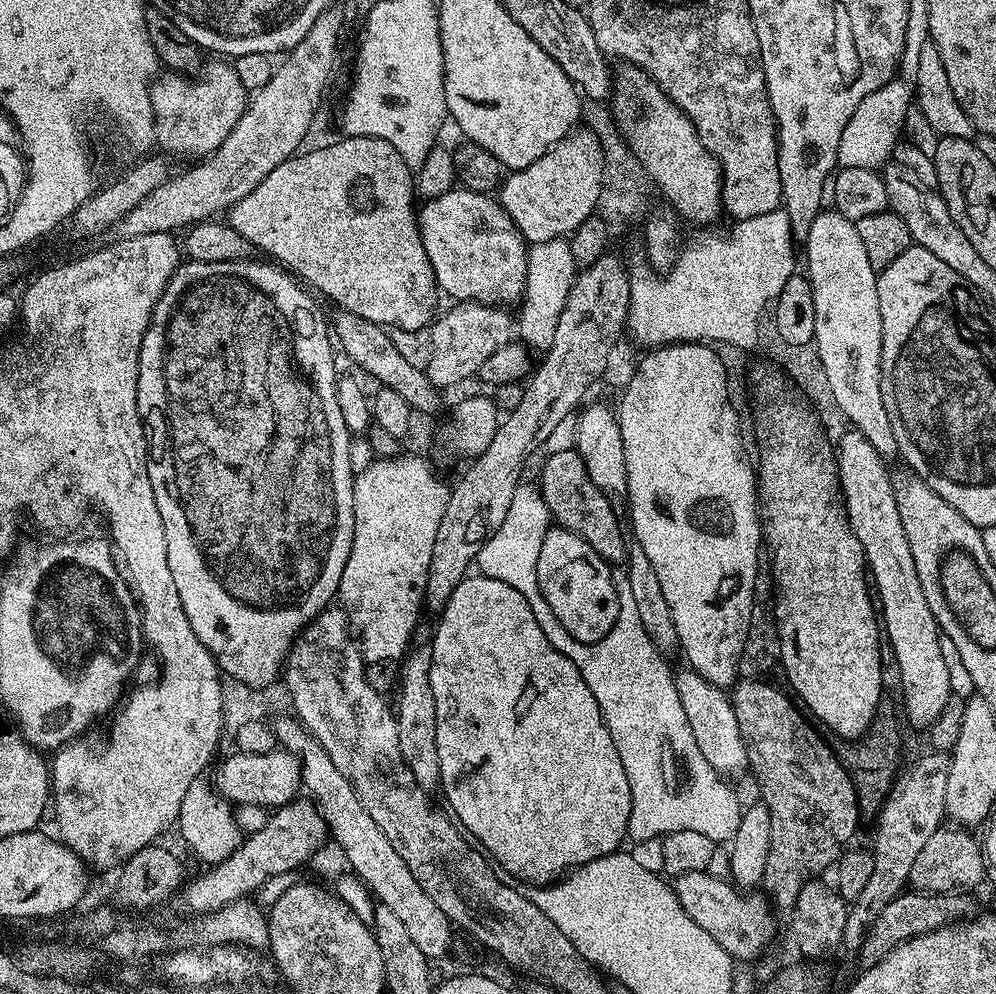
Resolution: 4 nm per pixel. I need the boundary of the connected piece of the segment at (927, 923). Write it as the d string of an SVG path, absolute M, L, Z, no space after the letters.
M915 890L901 892L892 899L890 906L883 908L882 914L878 914L874 926L870 926L858 953L861 965L864 968L874 966L882 962L882 958L886 958L886 954L890 954L890 950L894 950L902 942L939 928L947 928L949 924L971 917L974 909L968 899L964 894L925 894Z

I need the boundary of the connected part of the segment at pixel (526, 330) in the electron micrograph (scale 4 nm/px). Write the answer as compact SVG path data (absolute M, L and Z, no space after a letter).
M567 239L551 240L529 247L526 286L518 304L518 309L520 308L518 336L533 353L547 352L554 342L554 330L558 326L558 317L562 315L562 306L566 306L566 298L570 298L570 286L574 286L577 275L578 267Z

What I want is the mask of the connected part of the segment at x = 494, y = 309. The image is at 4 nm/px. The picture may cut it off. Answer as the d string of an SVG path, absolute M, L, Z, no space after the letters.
M456 302L451 306L449 312L441 311L437 315L428 340L428 381L441 390L470 379L483 364L485 367L491 361L496 351L514 340L514 316L507 307L471 302Z

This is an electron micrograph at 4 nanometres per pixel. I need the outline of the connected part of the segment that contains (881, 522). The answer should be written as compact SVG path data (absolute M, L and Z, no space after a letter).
M848 430L848 433L841 438L840 444L838 440L838 455L836 457L836 465L840 471L840 488L844 491L844 505L848 511L848 521L854 530L854 534L858 538L858 542L862 542L862 550L864 551L864 563L867 571L870 573L871 583L874 585L874 596L878 601L878 612L882 617L882 632L886 637L886 644L890 647L890 654L894 658L898 658L898 666L902 670L902 712L908 720L916 728L927 730L932 727L933 722L938 718L938 714L942 714L942 710L946 706L946 702L953 699L950 690L950 677L946 671L946 661L942 659L942 646L940 645L940 637L942 635L940 628L936 625L934 614L930 610L930 605L926 602L926 594L922 594L922 582L918 582L918 569L914 567L914 554L910 554L910 542L906 542L906 530L902 530L902 517L898 514L898 502L894 498L894 490L890 479L890 471L884 466L886 464L885 457L878 454L878 450L874 450L874 446L870 446L870 442L866 442L866 438L862 433L855 430Z

